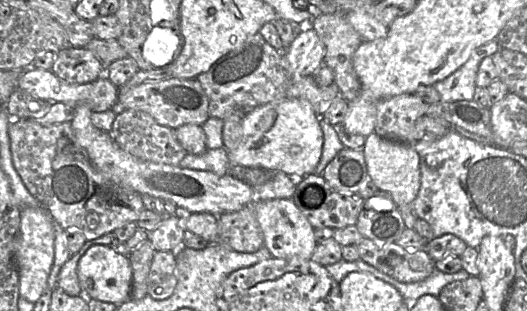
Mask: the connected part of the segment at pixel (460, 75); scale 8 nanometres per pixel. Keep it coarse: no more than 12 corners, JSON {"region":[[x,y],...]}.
{"region":[[492,40],[433,87],[441,102],[471,101],[480,62],[500,49]]}

